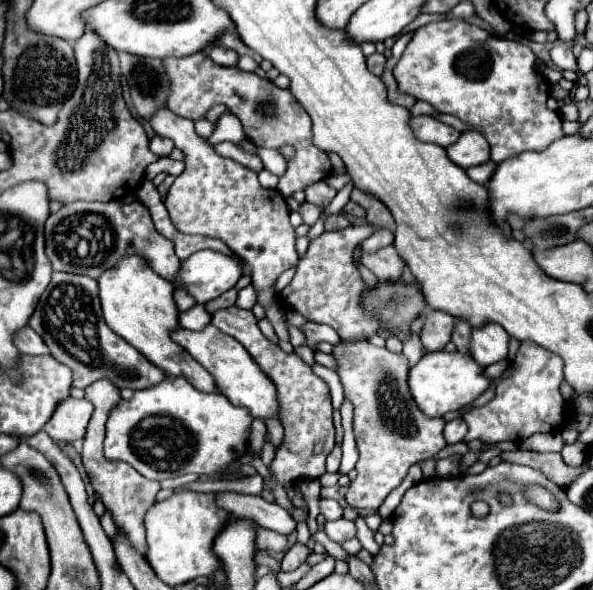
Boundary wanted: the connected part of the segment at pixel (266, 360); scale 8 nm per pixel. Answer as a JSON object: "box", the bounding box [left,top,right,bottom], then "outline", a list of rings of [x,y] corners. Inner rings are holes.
{"box":[212,306,334,486],"outline":[[[230,306],[224,308],[220,312],[212,314],[212,324],[216,328],[220,328],[222,332],[226,332],[228,336],[236,338],[252,356],[254,362],[260,366],[260,370],[266,372],[266,376],[272,380],[272,384],[276,386],[276,394],[278,394],[278,406],[280,406],[280,420],[284,426],[284,440],[282,444],[276,448],[276,456],[272,460],[272,464],[268,466],[270,476],[274,478],[276,484],[286,486],[288,482],[296,482],[300,478],[320,478],[326,472],[326,456],[332,452],[334,448],[334,424],[332,424],[332,404],[330,404],[330,390],[326,386],[326,382],[322,378],[318,378],[312,368],[308,364],[304,364],[304,360],[296,354],[286,354],[280,350],[280,346],[268,342],[264,338],[264,334],[260,332],[256,318],[252,314],[252,310],[242,310],[238,306]]]}

